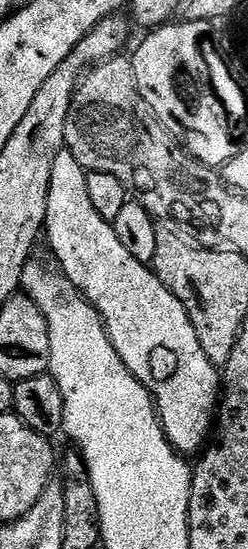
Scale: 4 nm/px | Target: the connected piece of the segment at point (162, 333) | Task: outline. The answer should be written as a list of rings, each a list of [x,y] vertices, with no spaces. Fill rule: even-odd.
[[[67,149],[59,151],[53,160],[53,180],[49,184],[45,242],[47,238],[59,261],[57,266],[61,273],[93,304],[93,308],[103,318],[109,340],[113,348],[117,348],[117,356],[121,356],[125,368],[129,368],[129,372],[133,372],[133,376],[137,376],[139,383],[151,393],[159,423],[171,447],[184,456],[198,455],[204,449],[217,417],[221,397],[220,371],[211,363],[209,356],[205,356],[205,348],[201,348],[201,340],[197,340],[197,332],[181,300],[177,300],[177,296],[165,288],[165,284],[154,274],[148,263],[137,260],[137,256],[132,256],[126,250],[125,244],[117,240],[114,225],[104,220],[97,208],[93,208],[87,176],[88,171],[77,164]]]

